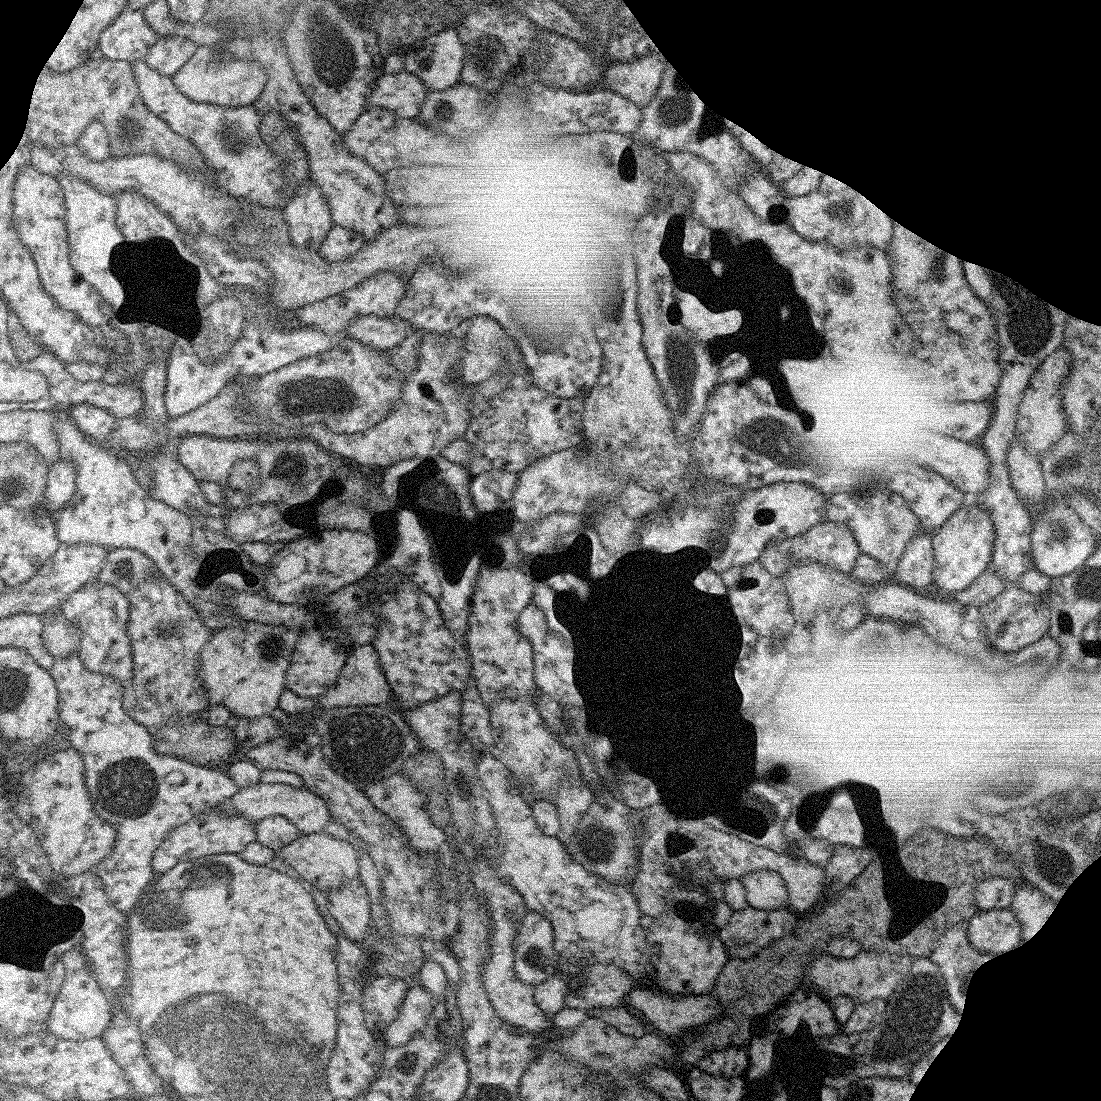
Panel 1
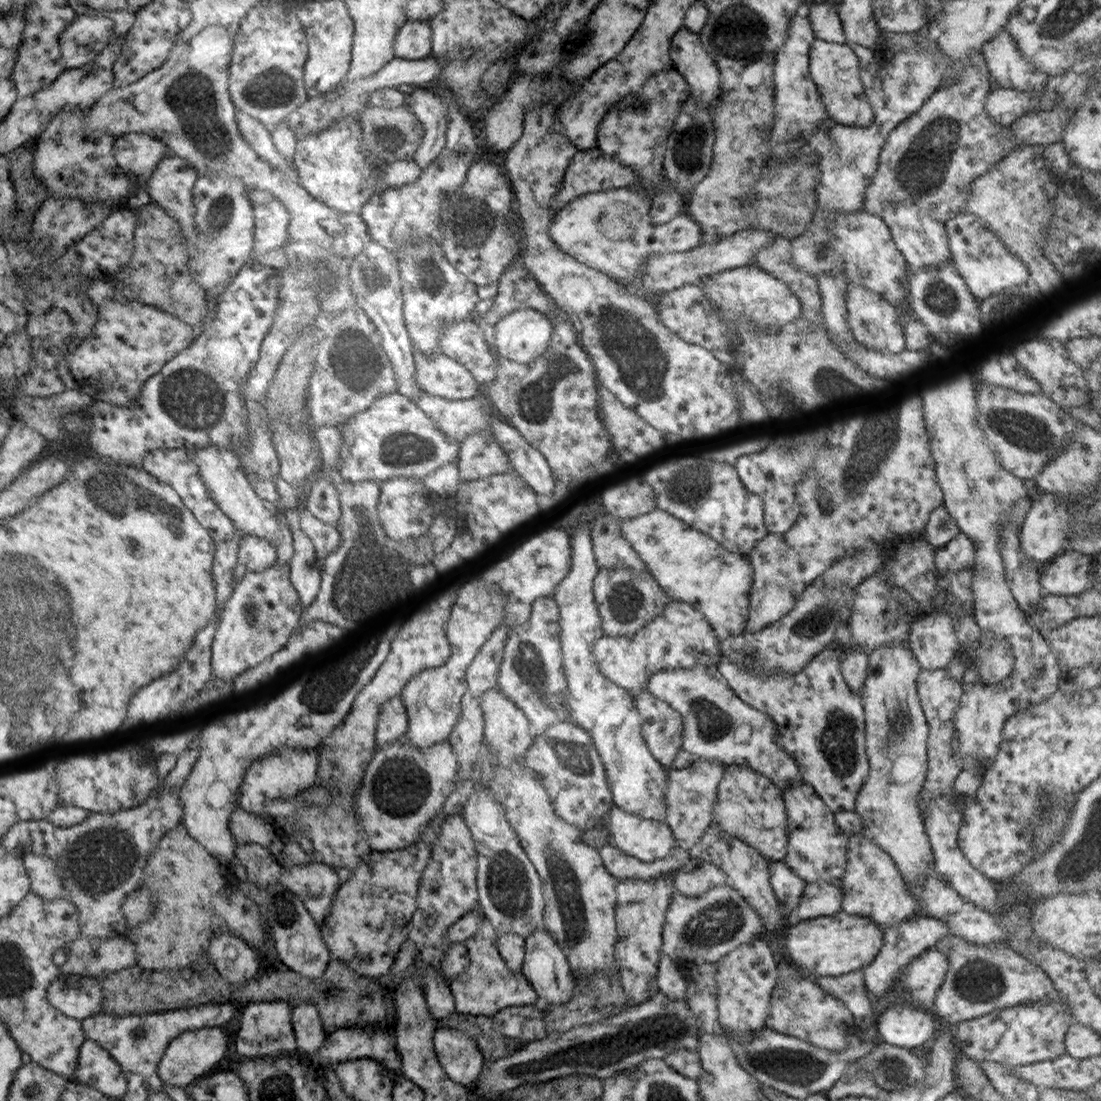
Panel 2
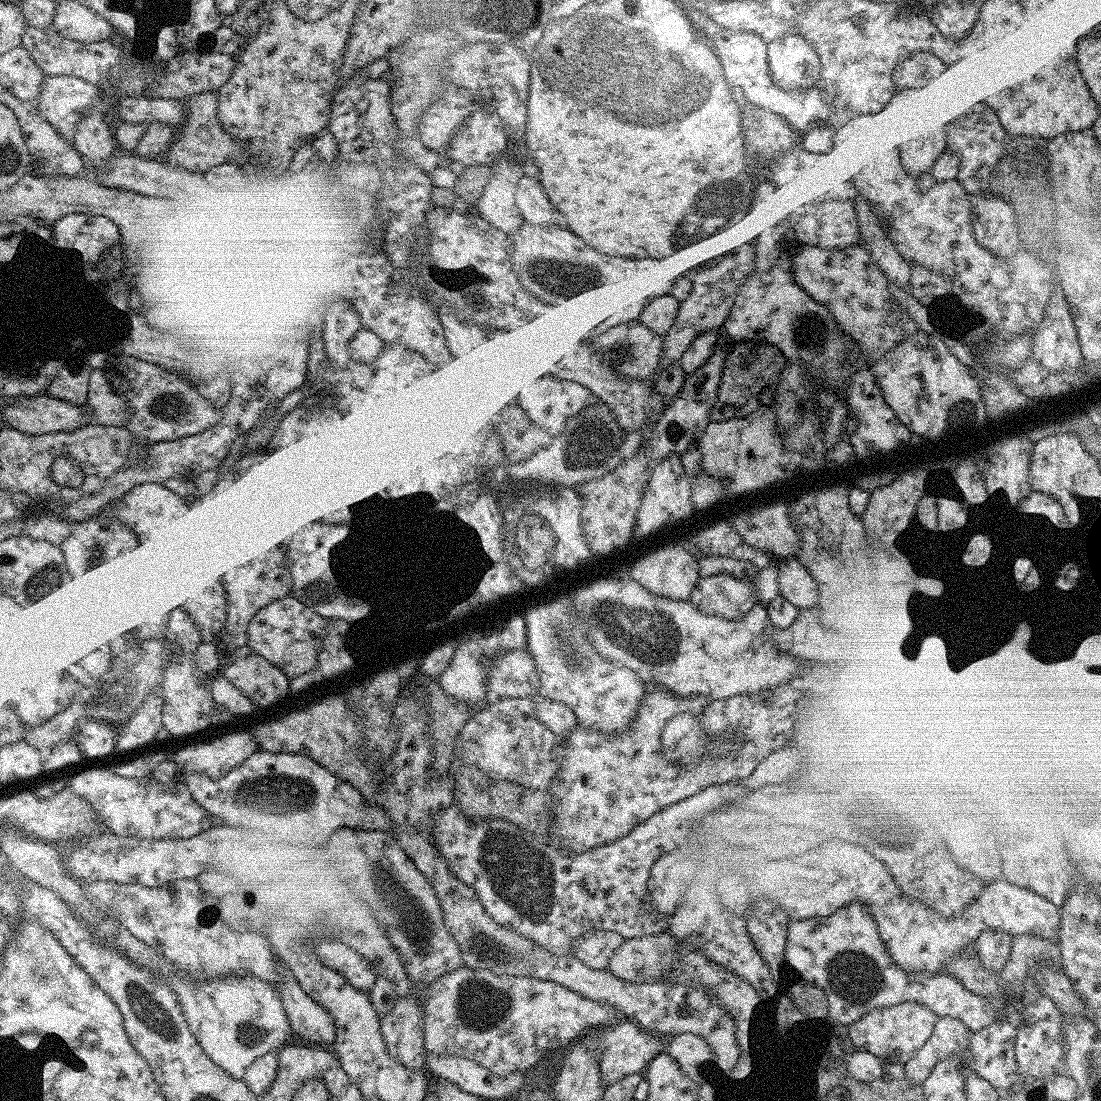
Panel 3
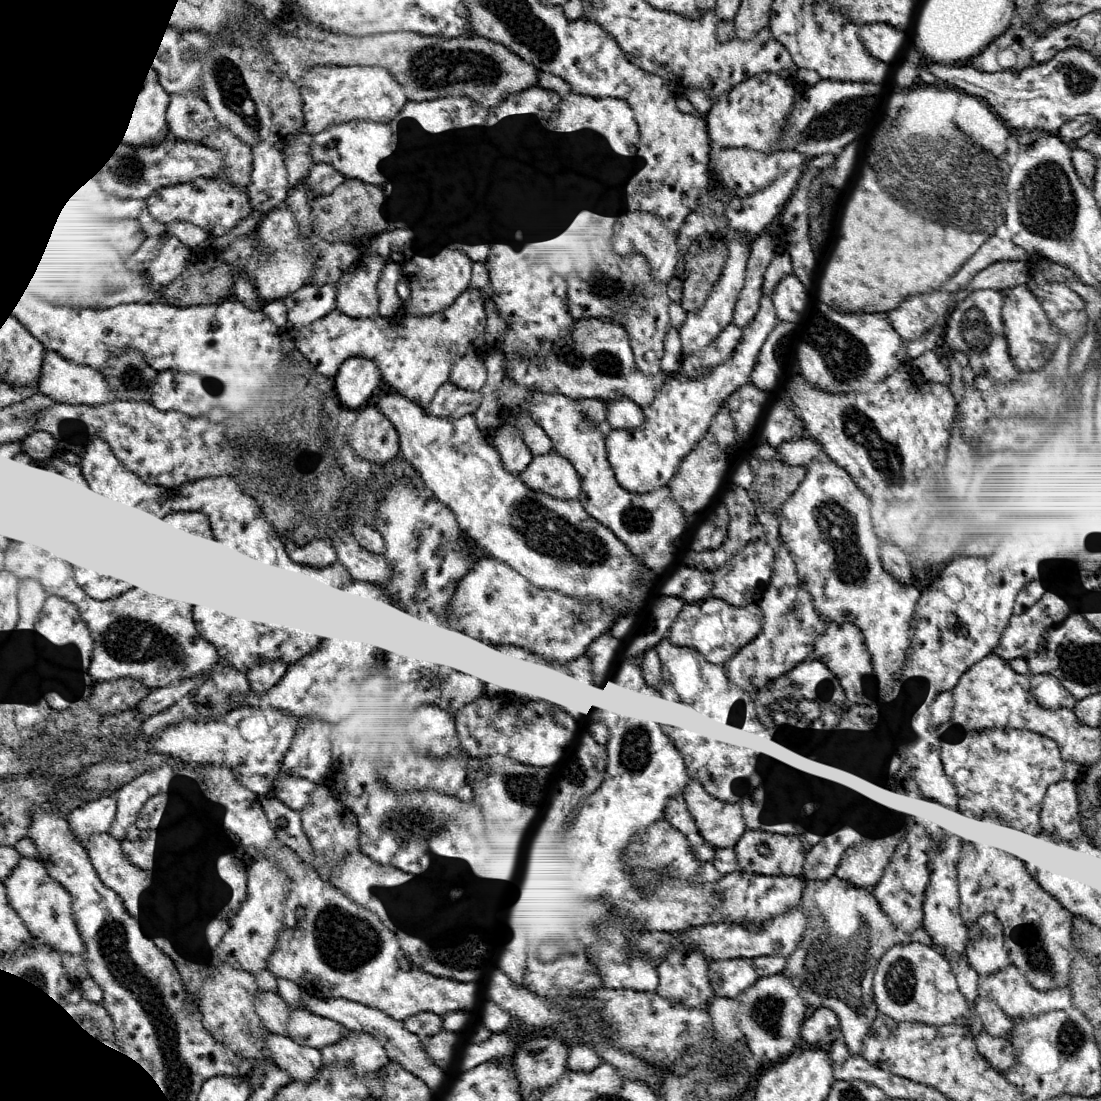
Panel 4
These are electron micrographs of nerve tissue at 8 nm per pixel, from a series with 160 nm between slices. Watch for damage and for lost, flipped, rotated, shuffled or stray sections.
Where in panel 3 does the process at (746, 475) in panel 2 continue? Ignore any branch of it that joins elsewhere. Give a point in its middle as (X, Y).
(550, 895)

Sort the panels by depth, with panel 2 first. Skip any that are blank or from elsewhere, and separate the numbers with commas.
2, 1, 3, 4

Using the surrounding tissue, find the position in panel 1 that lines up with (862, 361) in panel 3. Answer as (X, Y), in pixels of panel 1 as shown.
(85, 762)

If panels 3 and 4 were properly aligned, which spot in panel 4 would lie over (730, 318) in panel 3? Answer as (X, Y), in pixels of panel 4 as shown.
(740, 256)

